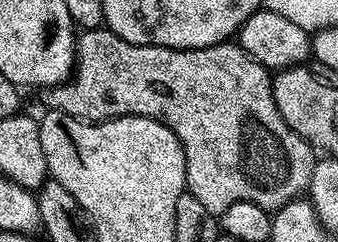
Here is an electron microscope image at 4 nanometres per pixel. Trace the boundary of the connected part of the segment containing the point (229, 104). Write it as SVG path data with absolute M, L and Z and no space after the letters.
M105 27L83 29L76 37L76 64L70 80L62 82L61 85L49 86L45 93L47 110L60 109L63 113L78 117L82 121L97 123L110 121L113 117L132 116L156 119L167 125L180 139L182 149L186 152L187 190L192 195L196 195L196 199L200 199L202 206L212 214L221 215L224 211L228 211L228 207L232 207L232 203L256 203L265 209L277 211L285 207L288 202L301 198L309 190L316 164L316 150L300 134L292 131L292 127L288 127L288 123L284 123L284 115L280 115L280 107L276 107L271 70L256 63L256 59L249 57L237 43L223 43L203 49L169 49L159 45L133 45L120 39L120 35L116 35L111 29Z

